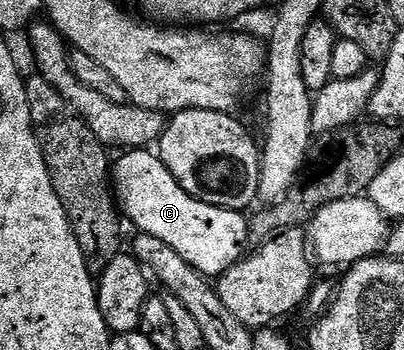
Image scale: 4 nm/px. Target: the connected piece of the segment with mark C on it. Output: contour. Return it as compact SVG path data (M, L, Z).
M130 149L119 155L122 156L116 159L112 167L112 190L115 200L120 204L121 214L127 220L130 218L138 226L137 230L141 234L151 235L157 237L159 241L164 241L164 245L176 249L176 253L180 253L180 257L184 257L184 261L188 261L192 269L207 277L220 276L238 264L247 250L246 238L252 234L250 220L243 212L208 205L189 195L176 181L176 177L172 177L162 158L153 150Z

